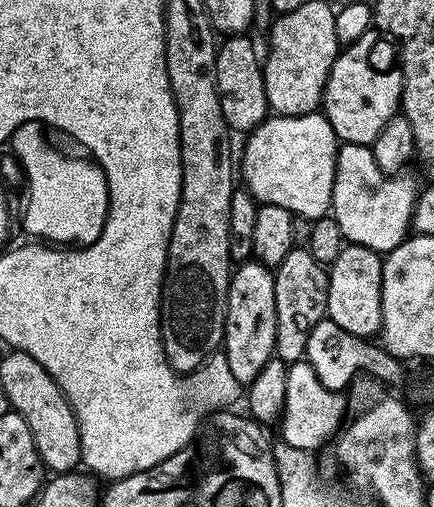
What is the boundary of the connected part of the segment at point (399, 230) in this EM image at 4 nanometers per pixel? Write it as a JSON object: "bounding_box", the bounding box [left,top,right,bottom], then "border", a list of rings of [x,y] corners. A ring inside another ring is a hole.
{"bounding_box":[330,143,417,254],"border":[[[340,143],[330,215],[337,222],[337,226],[341,226],[341,234],[347,244],[365,246],[380,254],[392,252],[397,246],[401,246],[401,242],[406,240],[412,231],[412,216],[417,203],[417,188],[415,192],[414,182],[406,180],[405,177],[406,175],[403,174],[386,176],[381,166],[377,166],[368,145]]]}

